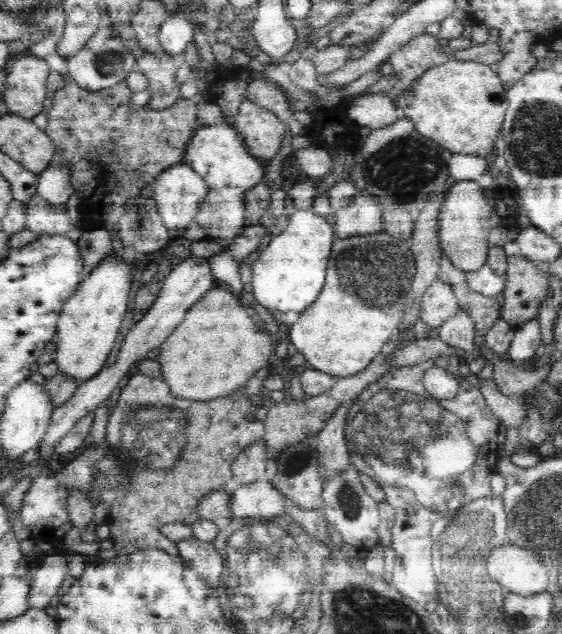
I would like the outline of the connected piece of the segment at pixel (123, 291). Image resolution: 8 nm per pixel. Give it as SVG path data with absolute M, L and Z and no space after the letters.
M113 250L102 264L85 276L76 294L64 304L57 323L57 349L53 355L57 372L81 384L104 368L125 317L130 287L137 281L137 271L131 266Z

